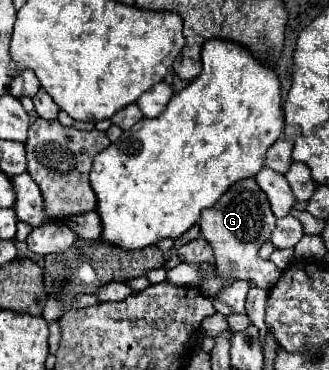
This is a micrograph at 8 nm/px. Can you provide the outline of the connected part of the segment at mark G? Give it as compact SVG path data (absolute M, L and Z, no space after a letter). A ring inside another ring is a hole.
M247 177L243 181L237 181L233 187L229 187L221 199L217 201L215 207L205 209L201 213L201 235L209 241L209 245L215 251L215 269L217 275L213 279L207 279L203 283L203 289L207 297L219 295L221 289L231 285L235 279L247 279L263 289L271 289L275 285L281 269L273 265L271 261L265 261L259 257L259 247L261 243L269 241L271 231L275 229L275 215L269 207L267 195L261 191L257 181L253 177Z

